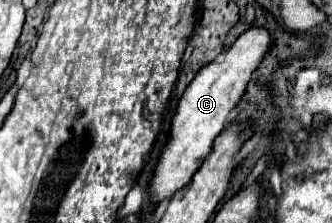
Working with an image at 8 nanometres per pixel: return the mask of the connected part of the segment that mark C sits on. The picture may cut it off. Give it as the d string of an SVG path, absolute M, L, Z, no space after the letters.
M253 24L247 28L237 42L217 60L203 66L199 74L193 78L189 88L179 100L177 114L173 118L173 130L167 146L163 148L163 154L159 158L159 164L155 166L155 176L151 182L151 198L153 202L161 202L169 198L173 192L179 190L179 186L187 184L197 166L209 156L213 150L213 142L223 130L231 110L245 94L245 88L253 76L253 72L259 68L261 60L269 52L271 46L271 32L263 26Z

